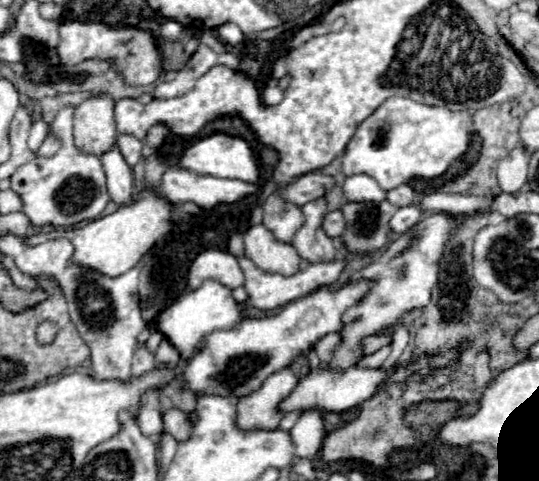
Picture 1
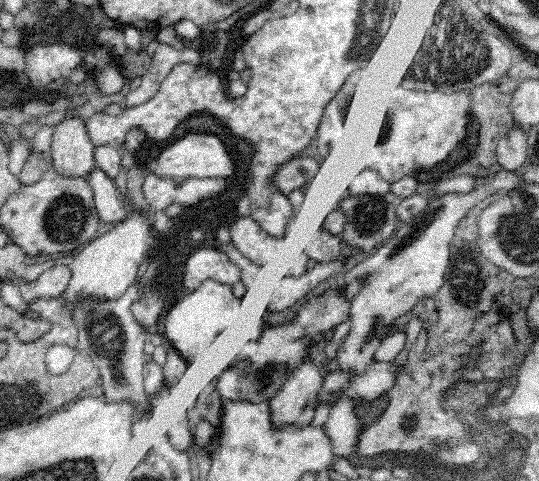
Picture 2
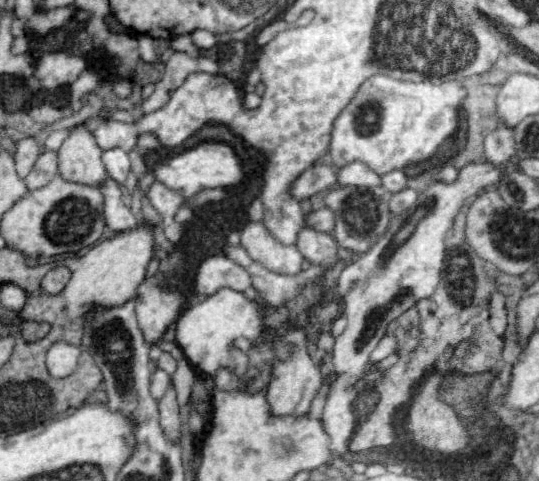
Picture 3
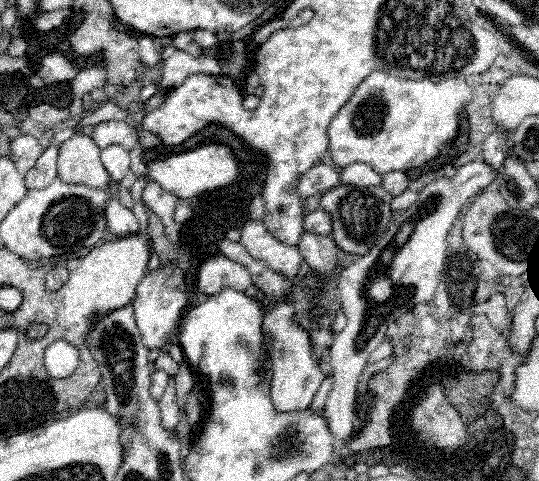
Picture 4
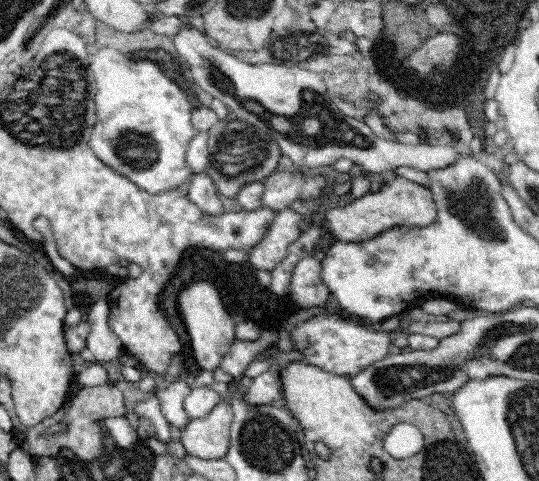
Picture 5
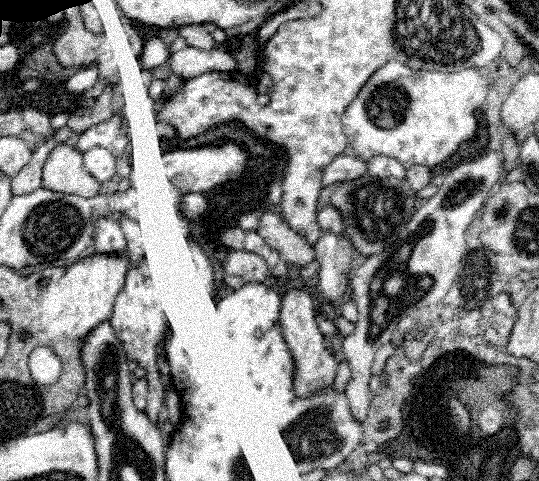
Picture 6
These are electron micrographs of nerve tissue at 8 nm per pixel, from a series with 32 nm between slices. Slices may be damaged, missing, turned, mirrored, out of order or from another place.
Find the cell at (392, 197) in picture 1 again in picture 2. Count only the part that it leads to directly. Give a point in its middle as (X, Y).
(405, 188)

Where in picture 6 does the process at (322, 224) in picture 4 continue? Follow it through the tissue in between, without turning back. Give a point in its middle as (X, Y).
(328, 219)

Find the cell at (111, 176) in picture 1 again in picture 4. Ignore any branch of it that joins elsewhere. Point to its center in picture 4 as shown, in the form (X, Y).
(122, 223)

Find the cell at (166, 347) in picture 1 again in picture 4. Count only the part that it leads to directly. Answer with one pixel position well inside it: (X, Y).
(186, 380)

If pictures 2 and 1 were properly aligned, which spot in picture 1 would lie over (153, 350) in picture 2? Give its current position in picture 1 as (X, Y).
(146, 339)

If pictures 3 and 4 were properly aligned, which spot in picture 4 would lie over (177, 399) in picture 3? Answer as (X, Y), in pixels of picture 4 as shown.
(177, 399)

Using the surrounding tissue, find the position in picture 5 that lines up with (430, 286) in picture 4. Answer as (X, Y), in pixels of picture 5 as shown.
(303, 77)

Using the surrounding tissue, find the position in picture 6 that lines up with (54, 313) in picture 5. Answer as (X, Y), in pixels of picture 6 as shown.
(222, 16)

